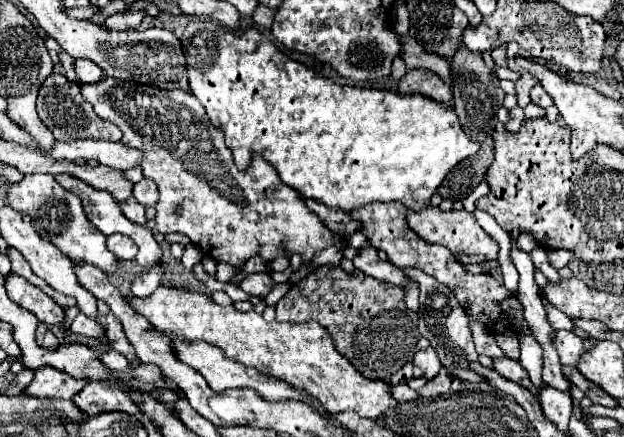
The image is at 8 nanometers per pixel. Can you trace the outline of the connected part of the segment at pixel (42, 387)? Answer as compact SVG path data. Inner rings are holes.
M42 366L34 372L34 380L28 386L26 394L38 396L38 398L72 398L78 394L86 382L80 382L76 378L68 378L68 374L60 370L52 370L50 366Z

